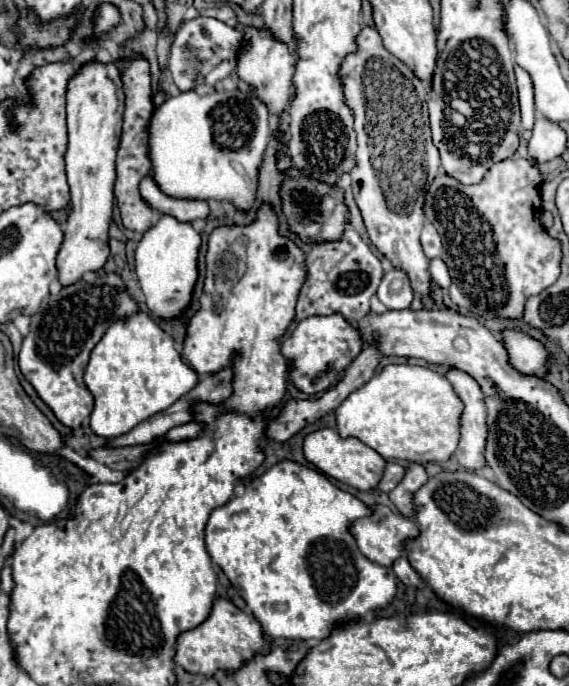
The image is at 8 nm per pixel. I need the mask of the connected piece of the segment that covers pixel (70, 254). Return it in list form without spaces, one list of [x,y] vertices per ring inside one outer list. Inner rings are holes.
[[[96,60],[86,62],[76,70],[76,74],[68,80],[66,90],[66,114],[68,114],[68,150],[66,150],[66,174],[70,184],[70,214],[68,214],[68,226],[64,232],[64,242],[56,258],[56,266],[60,270],[60,282],[62,286],[78,282],[84,272],[98,272],[108,254],[108,226],[114,212],[114,180],[116,180],[116,150],[120,144],[122,134],[122,114],[124,114],[124,90],[122,82],[114,80],[120,78],[120,70],[114,62],[102,64]]]

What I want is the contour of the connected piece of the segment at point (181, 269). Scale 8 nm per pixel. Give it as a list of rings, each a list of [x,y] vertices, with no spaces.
[[[162,216],[154,228],[150,228],[136,246],[136,274],[146,294],[150,312],[158,318],[180,318],[192,302],[192,292],[198,282],[198,252],[200,234],[172,216]]]

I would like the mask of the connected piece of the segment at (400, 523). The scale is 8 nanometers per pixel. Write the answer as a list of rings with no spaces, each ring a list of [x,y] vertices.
[[[388,506],[372,508],[372,514],[356,520],[350,530],[362,554],[380,566],[392,566],[404,554],[406,542],[420,536],[414,520],[392,514]]]

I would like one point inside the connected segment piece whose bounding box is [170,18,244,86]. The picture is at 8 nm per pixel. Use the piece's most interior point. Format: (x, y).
(224, 40)

